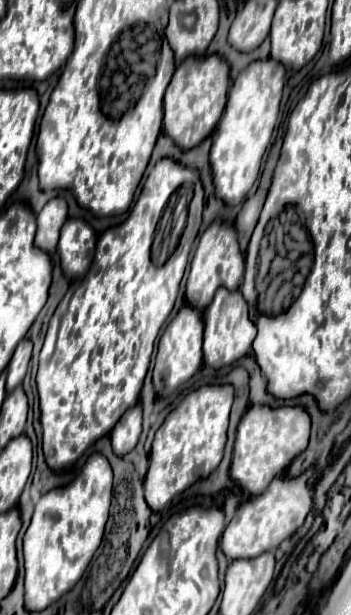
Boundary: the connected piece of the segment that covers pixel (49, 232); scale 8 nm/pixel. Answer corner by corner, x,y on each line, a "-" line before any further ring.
63,197
51,199
41,213
37,215
37,247
45,249
47,253
53,253
59,241
59,229
67,219
67,203

